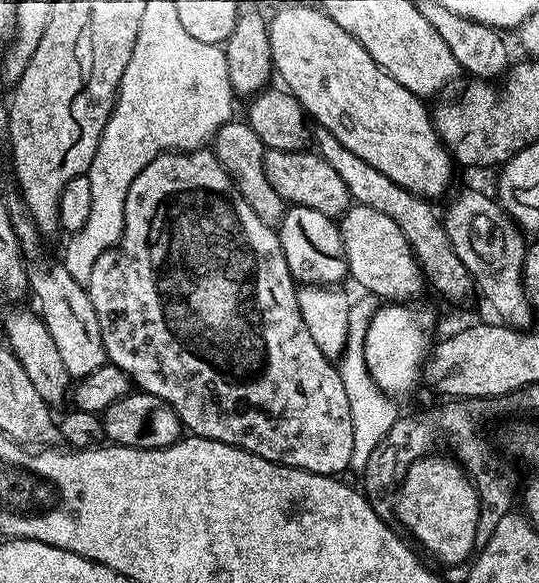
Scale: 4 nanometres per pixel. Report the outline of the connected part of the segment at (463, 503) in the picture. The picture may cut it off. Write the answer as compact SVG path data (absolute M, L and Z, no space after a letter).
M439 457L417 460L402 476L397 515L424 551L444 559L446 566L464 564L476 550L480 497L476 485L458 463Z

